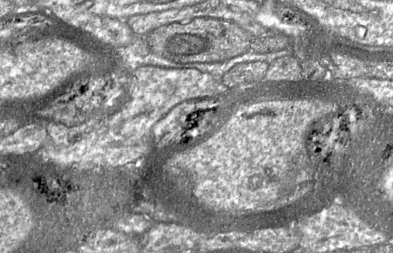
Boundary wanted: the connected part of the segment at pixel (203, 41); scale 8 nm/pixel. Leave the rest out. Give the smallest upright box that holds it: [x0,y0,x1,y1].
[146,17,252,63]

